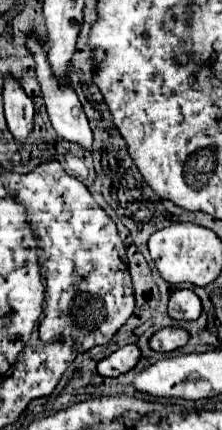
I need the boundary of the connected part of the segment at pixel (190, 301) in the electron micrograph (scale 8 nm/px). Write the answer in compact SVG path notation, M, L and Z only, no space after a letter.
M179 289L169 297L169 315L173 319L197 319L201 315L201 299L191 289Z

